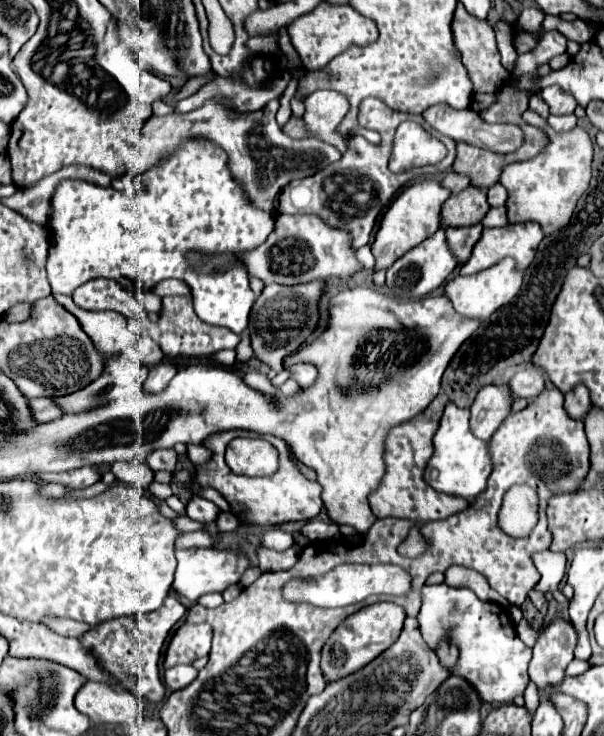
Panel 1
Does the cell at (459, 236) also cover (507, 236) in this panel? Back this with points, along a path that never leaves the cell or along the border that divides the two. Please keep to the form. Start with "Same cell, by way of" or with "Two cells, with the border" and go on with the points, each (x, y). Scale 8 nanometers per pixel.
Two cells, with the border (459, 266), (466, 263), (471, 257), (472, 249), (474, 245), (477, 245), (478, 239), (482, 236), (482, 231), (485, 228)

